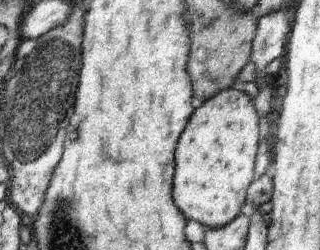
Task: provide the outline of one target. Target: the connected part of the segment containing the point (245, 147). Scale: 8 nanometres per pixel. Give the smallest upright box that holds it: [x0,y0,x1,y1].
[173,86,260,229]

